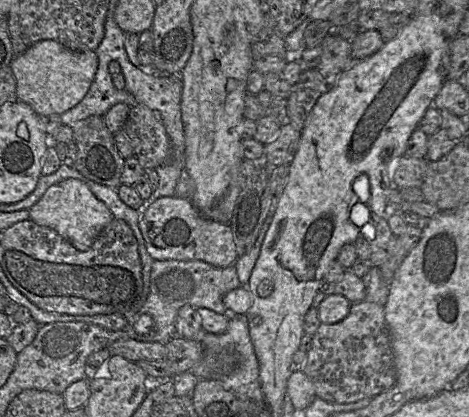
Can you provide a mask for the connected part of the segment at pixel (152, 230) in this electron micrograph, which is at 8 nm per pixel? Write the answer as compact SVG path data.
M160 197L140 215L138 224L147 252L154 260L200 260L226 268L238 259L230 226L207 218L189 199Z

